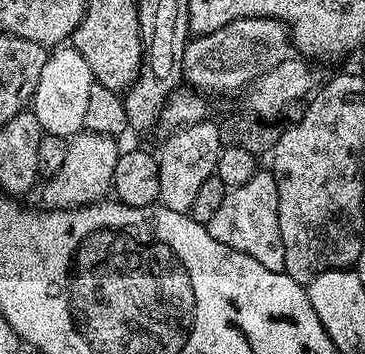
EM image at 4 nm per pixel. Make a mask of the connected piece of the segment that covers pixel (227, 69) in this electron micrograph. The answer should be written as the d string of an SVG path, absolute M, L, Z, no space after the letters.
M269 16L242 18L213 32L189 39L184 51L182 76L193 89L204 94L240 92L262 73L284 63L289 56L290 28L283 20L275 20Z

